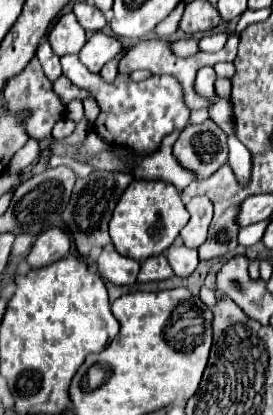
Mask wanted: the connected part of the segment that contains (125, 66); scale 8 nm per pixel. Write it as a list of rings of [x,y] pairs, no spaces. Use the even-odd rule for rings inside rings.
[[[230,35],[228,41],[226,41],[226,45],[224,45],[224,49],[218,51],[218,53],[202,53],[202,51],[200,51],[200,53],[196,53],[196,55],[192,55],[192,57],[182,59],[182,57],[178,57],[178,55],[172,53],[168,41],[162,41],[162,39],[142,39],[142,41],[138,41],[136,45],[132,45],[132,47],[126,51],[126,55],[120,59],[120,63],[118,63],[118,73],[128,75],[128,73],[132,73],[132,71],[136,71],[136,69],[146,69],[146,71],[150,71],[152,75],[172,75],[172,77],[178,79],[178,83],[180,83],[182,89],[184,89],[184,103],[186,103],[190,109],[206,109],[206,107],[208,107],[208,101],[206,101],[206,99],[200,99],[200,97],[194,93],[194,77],[196,77],[196,71],[198,71],[200,67],[204,67],[204,65],[216,65],[218,61],[234,61],[236,49],[238,49],[238,35]]]

